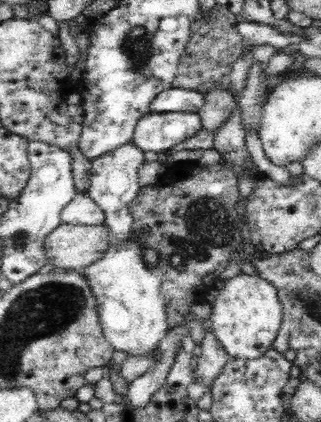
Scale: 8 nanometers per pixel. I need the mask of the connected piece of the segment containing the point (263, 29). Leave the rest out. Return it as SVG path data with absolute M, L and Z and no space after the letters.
M237 22L235 28L239 31L239 34L243 37L244 48L247 50L253 50L260 45L269 44L269 46L275 46L279 51L287 50L289 44L299 44L304 40L302 35L287 35L277 32L273 29L273 25L267 23L255 23Z

